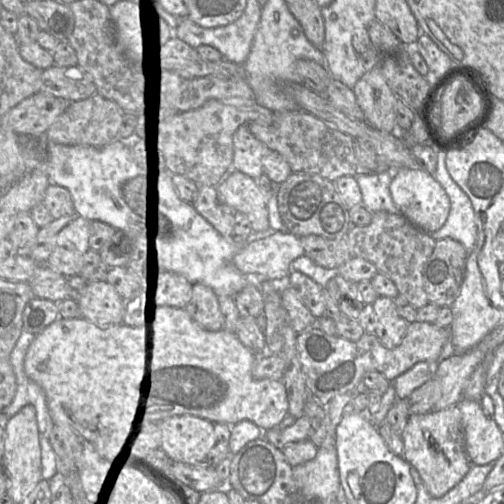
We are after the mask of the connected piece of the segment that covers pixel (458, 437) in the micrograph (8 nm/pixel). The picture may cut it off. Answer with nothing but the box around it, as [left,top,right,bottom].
[401,405,472,498]

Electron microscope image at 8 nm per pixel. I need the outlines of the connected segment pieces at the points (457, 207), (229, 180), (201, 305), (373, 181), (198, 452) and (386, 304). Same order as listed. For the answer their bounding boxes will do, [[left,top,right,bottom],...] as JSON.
[[428,159,477,254],[216,170,270,232],[187,283,225,331],[354,169,398,213],[155,417,218,463],[371,296,409,349]]

